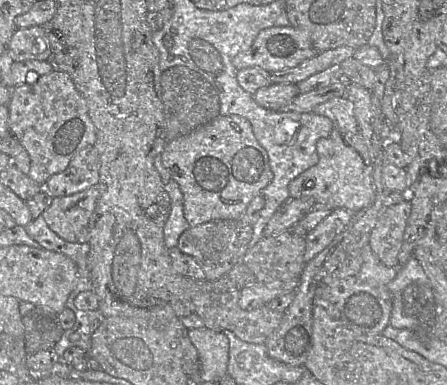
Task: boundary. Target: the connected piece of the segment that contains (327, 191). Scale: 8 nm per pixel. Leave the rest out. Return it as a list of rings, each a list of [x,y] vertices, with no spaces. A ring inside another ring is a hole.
[[[334,97],[317,105],[312,112],[328,117],[333,128],[328,137],[316,143],[319,161],[289,183],[291,198],[311,198],[334,209],[358,213],[374,201],[373,167],[367,144],[353,115],[351,102],[345,97]]]

